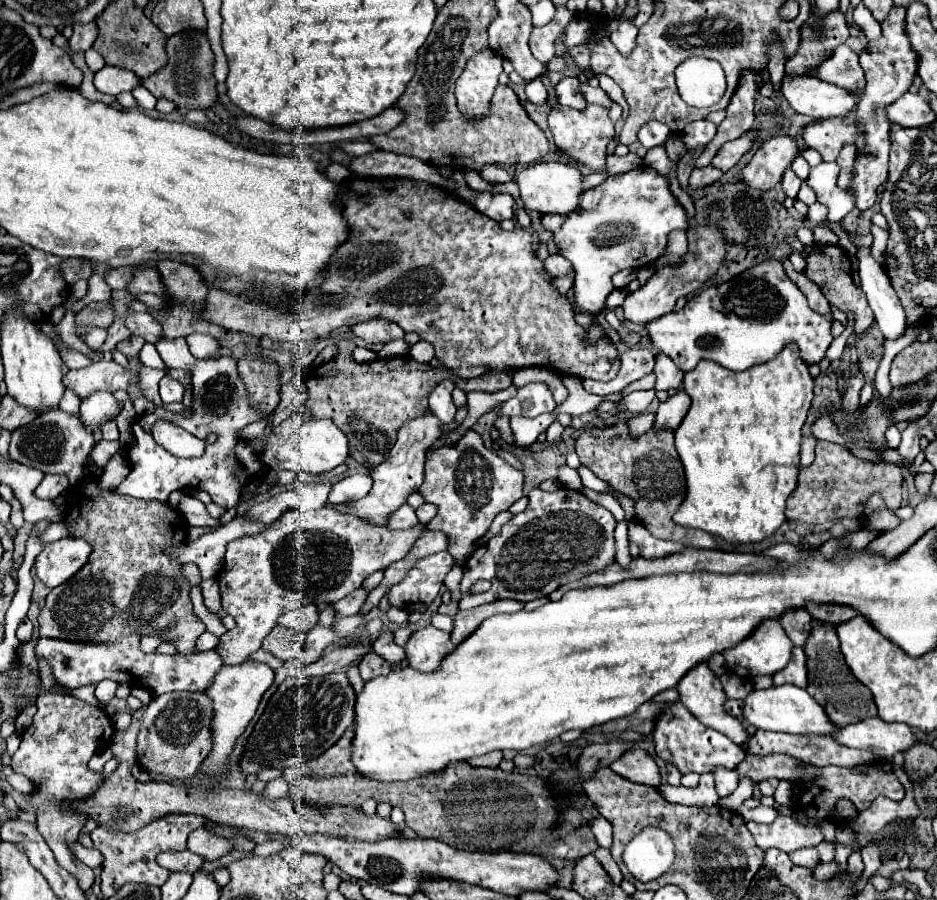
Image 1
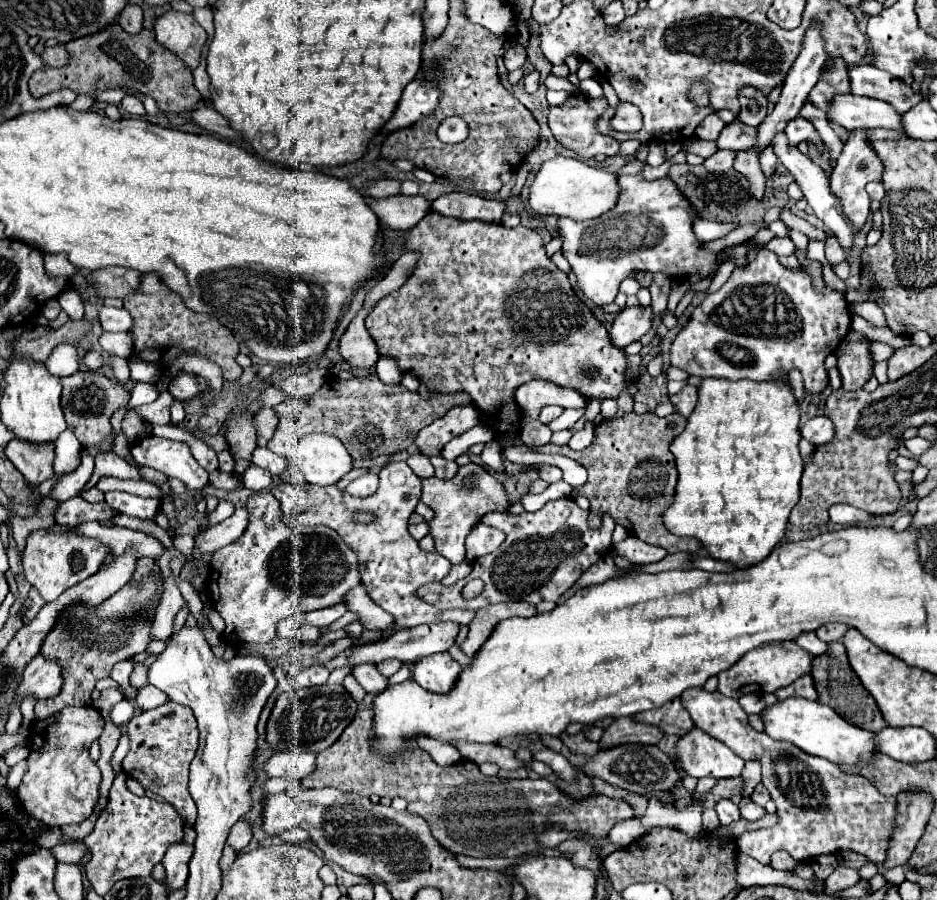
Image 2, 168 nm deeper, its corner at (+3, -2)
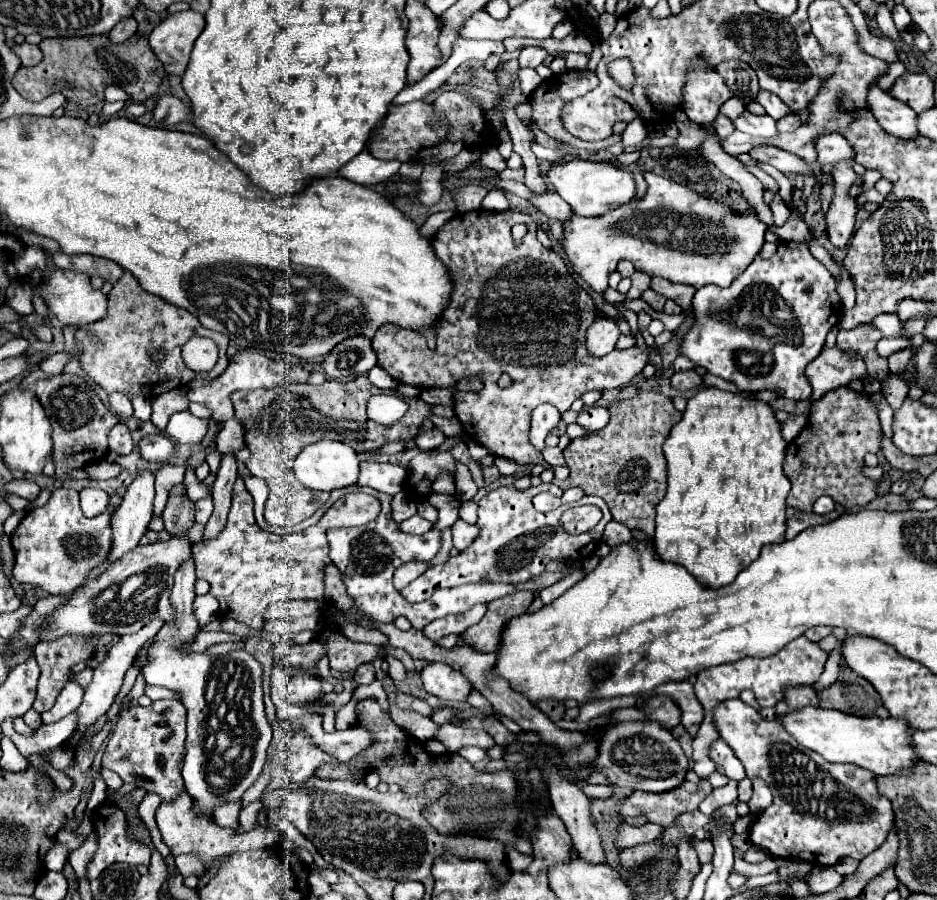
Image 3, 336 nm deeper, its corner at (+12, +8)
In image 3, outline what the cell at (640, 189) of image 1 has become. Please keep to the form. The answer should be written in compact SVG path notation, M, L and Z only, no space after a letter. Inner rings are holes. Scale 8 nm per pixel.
M646 172L644 180L648 184L644 198L634 198L596 218L572 214L564 222L560 244L574 272L580 274L594 292L604 294L608 276L616 270L618 260L632 260L636 270L648 276L662 276L670 282L692 284L696 288L706 284L730 286L760 252L768 226L764 226L760 218L754 218L754 214L738 216L728 206L658 174Z

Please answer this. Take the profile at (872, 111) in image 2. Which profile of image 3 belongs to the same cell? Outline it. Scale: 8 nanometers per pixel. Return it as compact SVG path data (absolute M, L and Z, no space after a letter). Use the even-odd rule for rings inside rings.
M878 84L868 88L868 110L880 122L880 126L898 138L912 138L916 130L916 112L904 102L886 94Z

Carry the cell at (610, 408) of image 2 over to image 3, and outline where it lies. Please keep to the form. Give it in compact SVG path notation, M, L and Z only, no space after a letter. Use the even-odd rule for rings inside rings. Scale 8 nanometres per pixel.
M592 406L592 408L584 408L576 420L580 426L584 426L586 430L598 432L608 424L608 408L606 406Z

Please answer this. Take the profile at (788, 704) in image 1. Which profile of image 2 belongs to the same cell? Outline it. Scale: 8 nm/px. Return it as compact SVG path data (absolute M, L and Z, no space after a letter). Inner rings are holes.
M801 698L777 702L775 706L763 710L763 724L765 724L765 732L773 740L791 742L799 746L803 752L821 756L833 764L847 764L847 766L869 764L873 762L873 756L879 754L873 732L857 728L847 720L841 720L841 716L833 708L819 702L801 700Z

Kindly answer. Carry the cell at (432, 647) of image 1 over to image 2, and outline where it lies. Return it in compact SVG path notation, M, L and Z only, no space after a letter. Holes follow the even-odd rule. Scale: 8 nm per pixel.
M449 652L437 654L437 656L427 656L425 660L419 660L415 664L415 674L413 680L423 686L429 692L435 694L449 694L461 674L459 662L455 662Z

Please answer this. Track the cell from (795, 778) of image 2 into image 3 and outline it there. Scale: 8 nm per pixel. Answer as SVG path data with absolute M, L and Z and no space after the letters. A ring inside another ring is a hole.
M732 698L716 706L714 726L720 738L740 758L746 776L762 778L774 794L774 802L756 818L754 826L750 828L750 842L754 846L766 848L776 858L834 866L840 858L846 856L854 860L862 860L886 840L886 834L894 822L894 812L890 800L878 794L874 774L870 770L862 770L862 766L852 766L852 764L832 764L808 748L800 750L800 744L778 722L762 720L756 708L744 704L740 698Z

